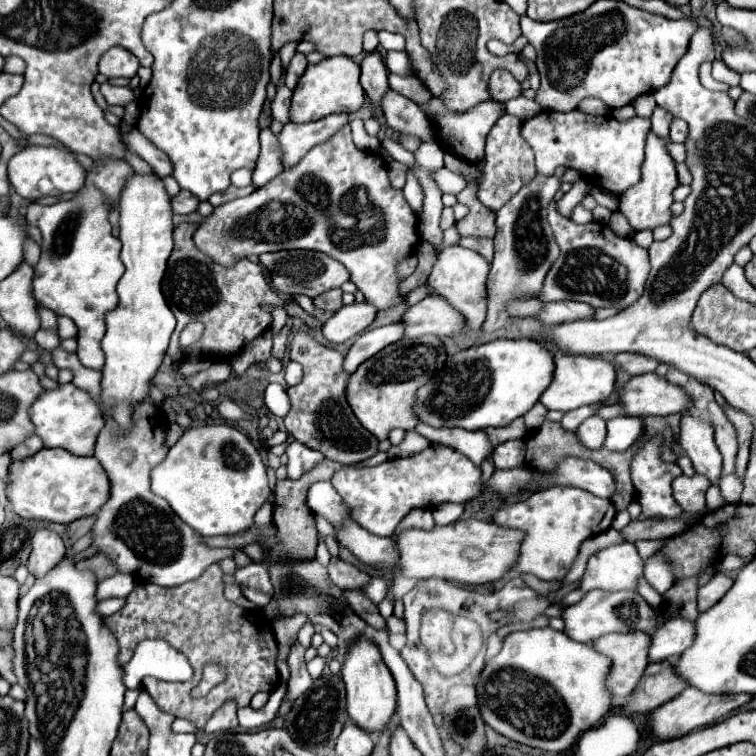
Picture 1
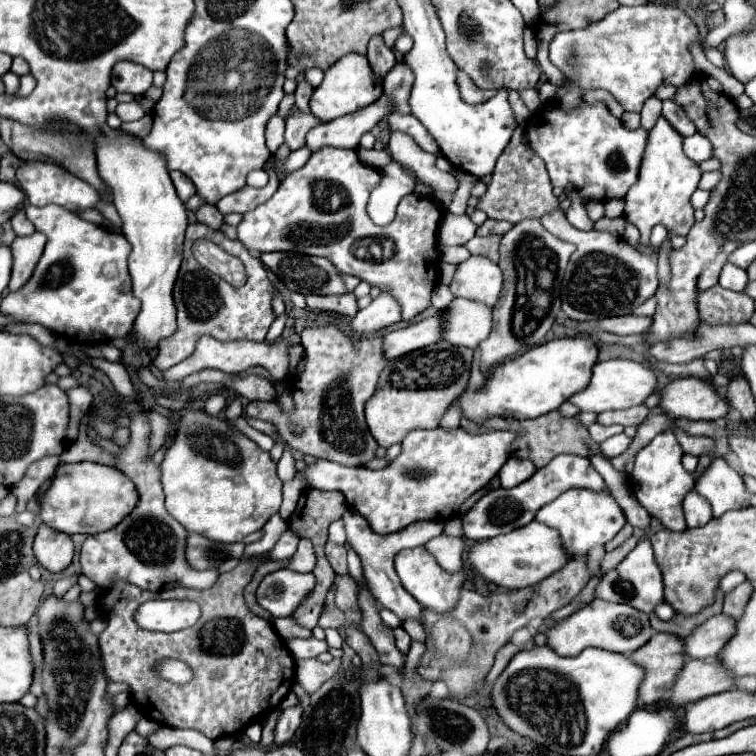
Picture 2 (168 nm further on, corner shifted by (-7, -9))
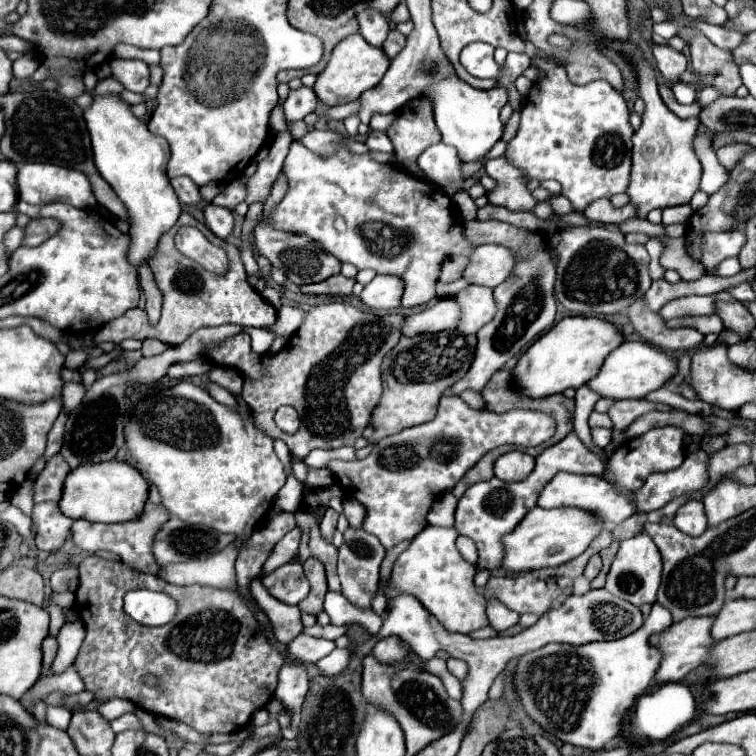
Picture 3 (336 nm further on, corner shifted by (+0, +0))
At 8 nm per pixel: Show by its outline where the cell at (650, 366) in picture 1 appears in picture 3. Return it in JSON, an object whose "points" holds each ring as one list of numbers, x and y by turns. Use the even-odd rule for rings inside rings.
{"points":[[682,204,682,206,670,206,670,208,664,208,664,214,662,214,662,222,664,224,674,224,674,222,680,222,680,224,686,224,692,216,692,208,690,204]]}

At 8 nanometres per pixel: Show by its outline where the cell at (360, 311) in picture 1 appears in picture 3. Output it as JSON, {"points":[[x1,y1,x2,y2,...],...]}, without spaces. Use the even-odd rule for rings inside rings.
{"points":[[382,274,382,276,376,276,370,284,366,284,360,298,370,308,392,310,400,306,402,294,404,294,404,280,400,276]]}

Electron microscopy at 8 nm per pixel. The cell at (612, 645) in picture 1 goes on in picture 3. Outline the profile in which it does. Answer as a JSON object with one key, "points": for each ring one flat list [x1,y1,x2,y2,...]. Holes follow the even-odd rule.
{"points":[[700,616,700,618,684,618,684,622,672,624,668,630,662,634,656,634,650,638,654,646,662,650,662,666,656,672,656,682,666,684,666,682,678,682,682,680,690,670,698,668,702,662,706,662,708,654,712,652,712,644,716,640,710,636,714,618,712,616]]}

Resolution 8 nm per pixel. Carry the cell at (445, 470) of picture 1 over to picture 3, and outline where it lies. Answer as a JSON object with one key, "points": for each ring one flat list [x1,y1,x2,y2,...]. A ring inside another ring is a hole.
{"points":[[444,396,434,420,382,438,364,460,334,460,328,468,342,484,344,492,366,506,362,528,378,536,382,546,390,550,402,540,412,540,426,526,434,498,452,490,466,470,470,470,486,452,504,444,524,448,538,446,550,440,554,432,556,422,550,414,540,410,514,408,504,414,494,414,470,408,460,396]]}

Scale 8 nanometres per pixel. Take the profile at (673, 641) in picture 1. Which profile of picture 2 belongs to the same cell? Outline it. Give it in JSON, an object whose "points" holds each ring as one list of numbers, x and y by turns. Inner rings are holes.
{"points":[[715,615,707,619,703,625,695,627,685,641,685,657,687,659,705,659,715,657,727,639,735,633,735,619,725,619,725,615]]}

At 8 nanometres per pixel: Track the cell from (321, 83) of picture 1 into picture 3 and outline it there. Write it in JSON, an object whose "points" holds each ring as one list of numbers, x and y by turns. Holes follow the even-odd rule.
{"points":[[352,34,350,38,344,38,344,42,340,42,332,52,326,70,318,74,314,92,328,106,348,104,352,100,358,100,362,92,376,86,388,68,390,68,390,60,382,48,368,44,362,34]]}

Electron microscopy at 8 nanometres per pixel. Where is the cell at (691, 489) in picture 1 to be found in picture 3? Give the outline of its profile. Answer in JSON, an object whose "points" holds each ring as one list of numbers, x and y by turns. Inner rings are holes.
{"points":[[688,500,674,518,674,526,688,534,688,536,700,536,708,528,706,524,706,514,704,514,704,504,700,500]]}

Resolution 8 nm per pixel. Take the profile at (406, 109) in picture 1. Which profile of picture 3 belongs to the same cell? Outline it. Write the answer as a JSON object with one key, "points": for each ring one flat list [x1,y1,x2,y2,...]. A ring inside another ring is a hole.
{"points":[[396,28,388,34,388,38,386,38,386,42,384,42,384,52,388,54,388,58,394,58,402,48,404,48,404,42,406,42,406,36,404,34,400,34]]}

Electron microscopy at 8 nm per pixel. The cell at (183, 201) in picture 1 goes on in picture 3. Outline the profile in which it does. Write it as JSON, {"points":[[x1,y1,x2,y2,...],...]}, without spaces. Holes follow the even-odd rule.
{"points":[[208,204,204,210,206,216,206,226,218,236,218,238,228,238,232,228,234,228,234,214,230,210,224,210,220,206]]}

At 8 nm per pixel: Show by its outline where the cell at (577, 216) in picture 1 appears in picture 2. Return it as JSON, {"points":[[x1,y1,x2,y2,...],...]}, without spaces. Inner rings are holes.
{"points":[[583,103,573,111,563,111,555,105,545,105,527,123,527,139,531,149,545,161,553,187,567,187,573,183,573,191,567,193,571,207,567,209,567,221,581,229,593,229,594,223,585,211,585,199,609,201,623,199,631,185,637,183,641,159,647,147,647,135,643,127,625,129,621,119,613,117,603,103]]}

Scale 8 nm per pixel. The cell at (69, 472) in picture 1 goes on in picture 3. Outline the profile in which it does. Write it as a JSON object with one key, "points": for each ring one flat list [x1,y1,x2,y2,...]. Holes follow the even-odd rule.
{"points":[[100,462,96,466,80,466,80,470,72,470,64,482,64,492,58,506,72,520,84,518,88,522,130,522,142,516,144,506,148,502,148,482,138,472,138,468,126,462]]}

